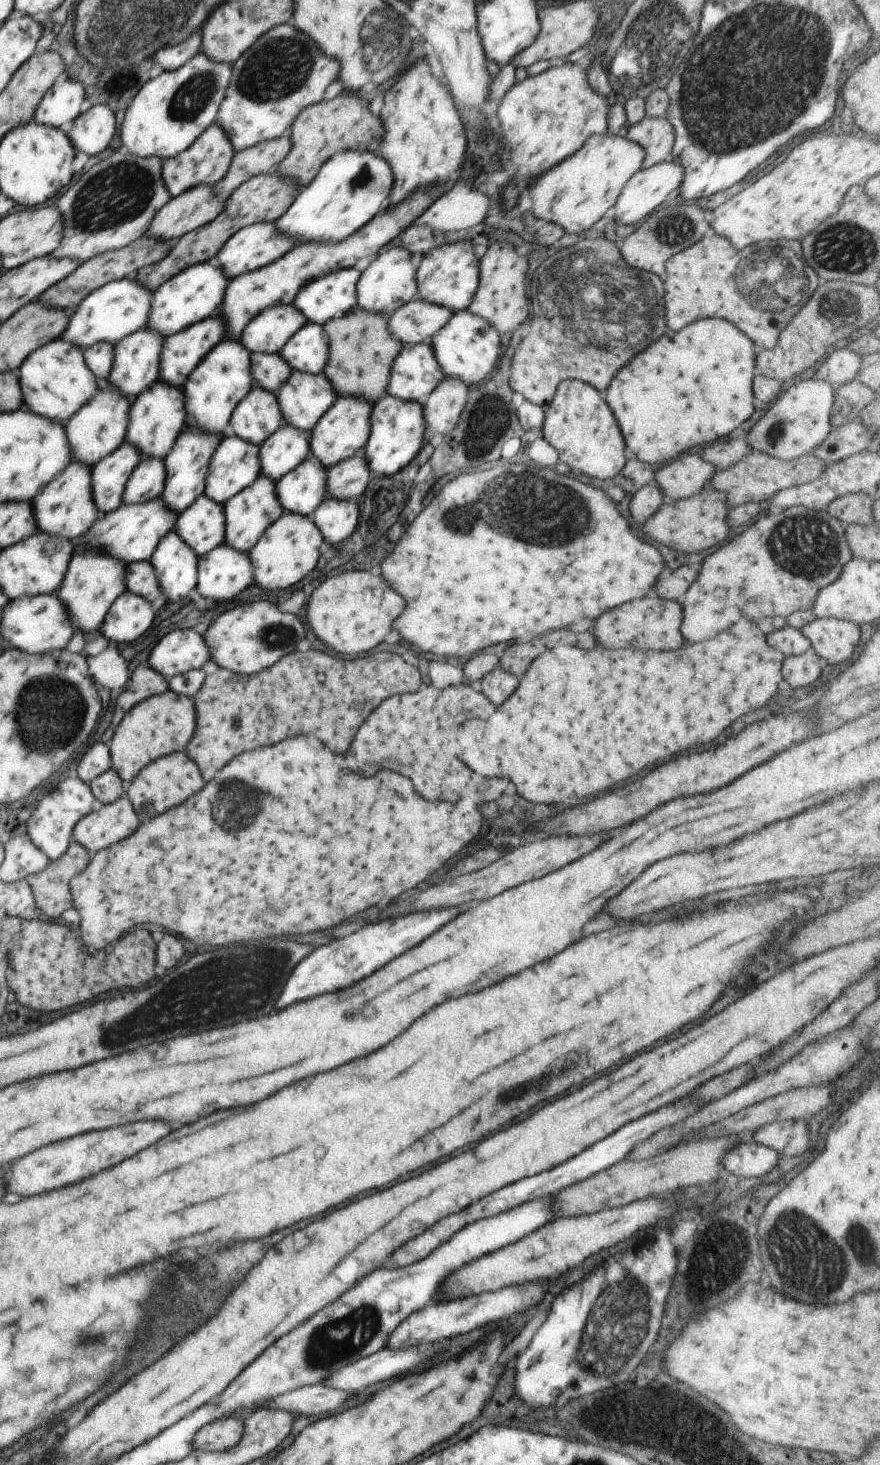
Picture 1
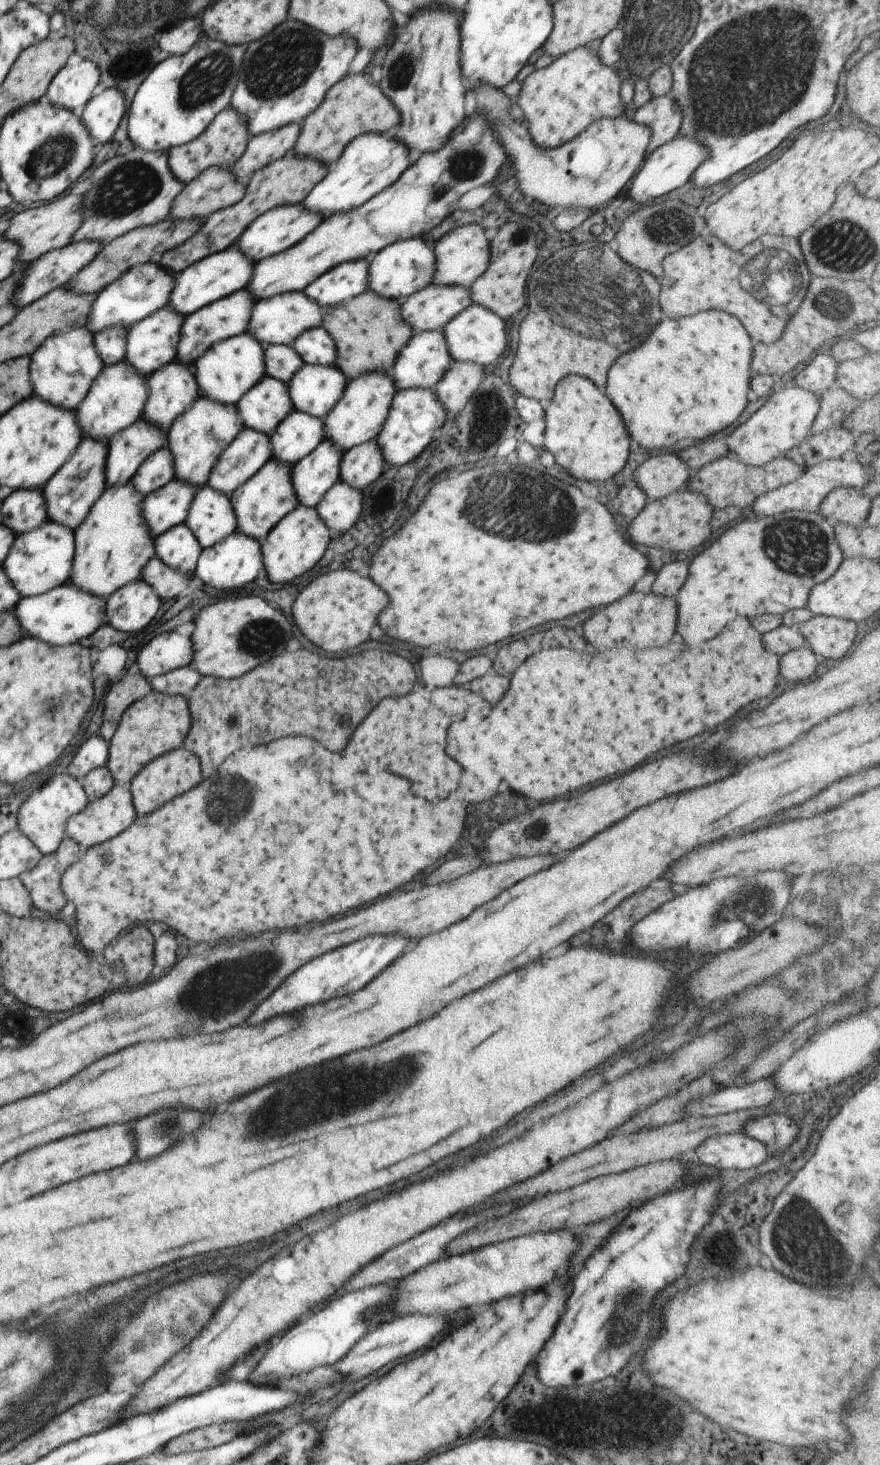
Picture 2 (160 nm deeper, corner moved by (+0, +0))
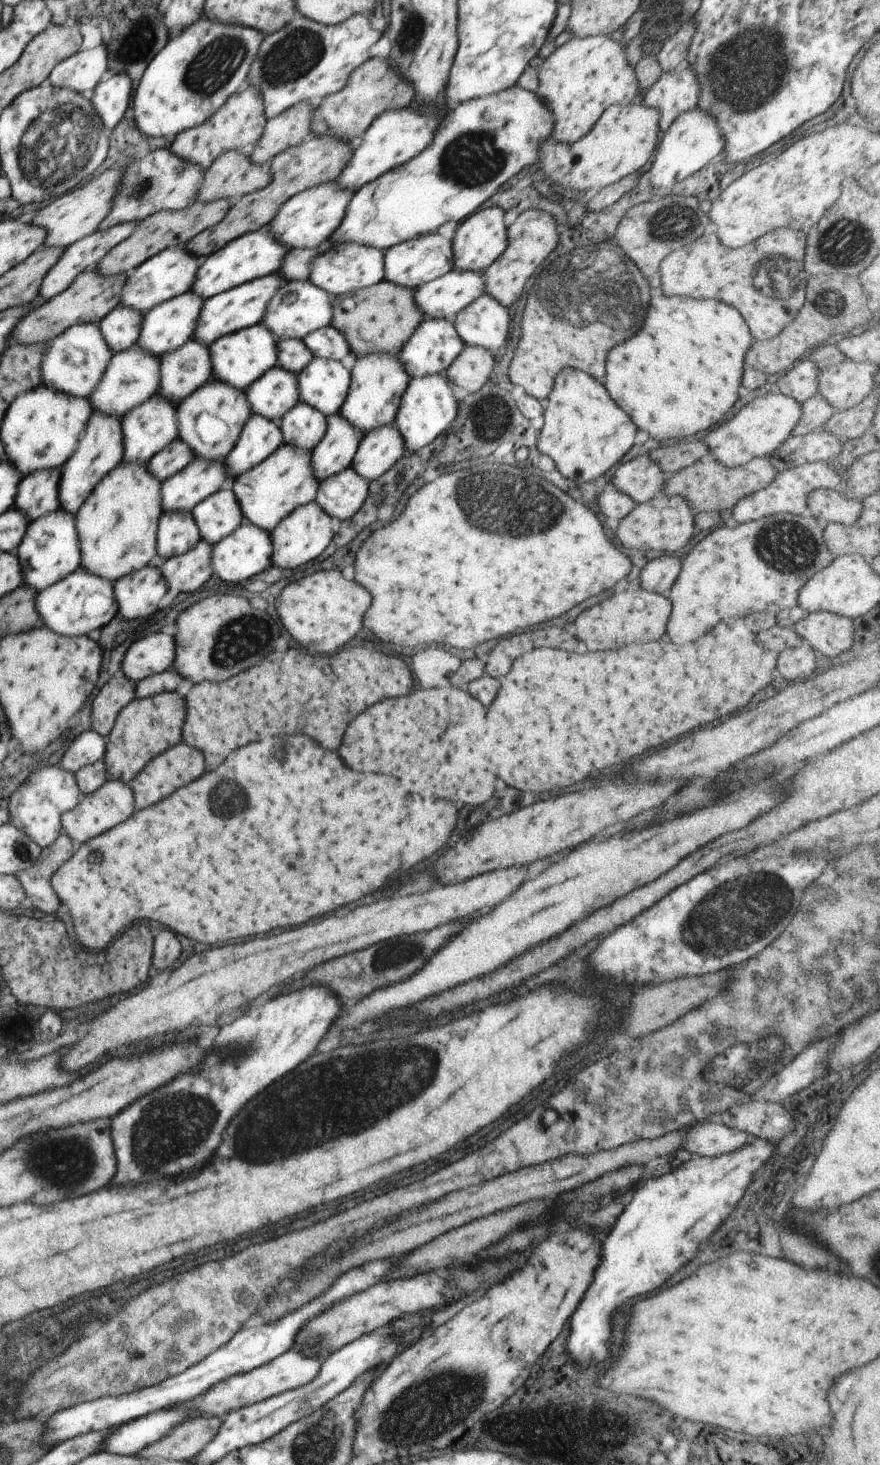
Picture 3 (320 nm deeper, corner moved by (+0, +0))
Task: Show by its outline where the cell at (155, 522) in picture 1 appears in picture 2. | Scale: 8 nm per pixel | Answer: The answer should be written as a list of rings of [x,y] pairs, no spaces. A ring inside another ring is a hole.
[[[173,479],[158,491],[147,494],[143,504],[143,517],[153,539],[187,519],[189,508],[201,488]]]

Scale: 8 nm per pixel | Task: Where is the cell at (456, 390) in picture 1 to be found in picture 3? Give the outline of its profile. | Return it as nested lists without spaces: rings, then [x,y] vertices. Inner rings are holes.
[[[467,346],[444,373],[450,384],[474,396],[490,378],[496,355],[486,348]]]

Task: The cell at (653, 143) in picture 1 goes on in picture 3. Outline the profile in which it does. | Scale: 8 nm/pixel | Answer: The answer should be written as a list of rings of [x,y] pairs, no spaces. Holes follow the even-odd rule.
[[[690,65],[664,72],[644,93],[642,104],[660,112],[658,132],[666,132],[680,114],[692,110],[698,102],[700,86]]]

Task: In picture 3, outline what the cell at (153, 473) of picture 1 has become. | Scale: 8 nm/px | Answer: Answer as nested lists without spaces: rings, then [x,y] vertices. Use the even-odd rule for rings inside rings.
[[[174,440],[168,444],[161,452],[158,452],[147,464],[146,470],[158,480],[164,482],[195,460],[192,450],[182,442]]]

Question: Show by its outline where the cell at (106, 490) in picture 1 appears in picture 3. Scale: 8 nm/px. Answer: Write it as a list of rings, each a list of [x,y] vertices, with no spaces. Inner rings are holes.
[[[155,393],[144,404],[128,412],[121,418],[122,444],[124,444],[124,456],[122,462],[128,464],[146,465],[158,452],[168,447],[168,444],[178,439],[178,418],[176,402]]]

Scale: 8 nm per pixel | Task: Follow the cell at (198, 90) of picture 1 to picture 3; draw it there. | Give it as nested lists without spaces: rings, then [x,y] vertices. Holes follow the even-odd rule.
[[[204,16],[196,20],[196,24],[188,26],[180,36],[169,40],[140,78],[133,106],[136,127],[148,137],[164,137],[172,142],[181,132],[204,124],[226,104],[230,96],[236,95],[245,86],[248,70],[256,60],[258,48],[264,38],[262,32],[248,26],[212,22]]]

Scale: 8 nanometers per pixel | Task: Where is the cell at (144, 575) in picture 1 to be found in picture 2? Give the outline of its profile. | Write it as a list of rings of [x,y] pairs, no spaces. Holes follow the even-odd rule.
[[[154,557],[148,561],[140,579],[144,579],[154,588],[160,598],[168,598],[170,602],[175,600],[180,592],[184,592],[190,586],[190,580],[195,577],[195,572],[194,575],[181,574],[158,557]]]

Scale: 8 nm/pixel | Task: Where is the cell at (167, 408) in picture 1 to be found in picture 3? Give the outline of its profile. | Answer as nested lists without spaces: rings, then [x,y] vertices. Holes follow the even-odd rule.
[[[191,338],[181,348],[164,354],[160,360],[160,386],[157,393],[178,405],[212,379],[209,346]]]

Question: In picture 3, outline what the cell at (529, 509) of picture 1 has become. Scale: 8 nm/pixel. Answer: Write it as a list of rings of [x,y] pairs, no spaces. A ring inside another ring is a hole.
[[[482,464],[442,474],[416,490],[396,520],[366,538],[356,553],[354,580],[372,594],[372,606],[363,620],[374,636],[412,648],[418,644],[474,648],[558,618],[576,604],[612,590],[630,572],[630,559],[616,550],[604,534],[601,518],[593,512],[593,506],[583,504],[560,488],[552,488],[548,480],[540,480],[540,476],[524,472],[524,468],[510,468]],[[498,526],[508,526],[502,534],[500,552]]]

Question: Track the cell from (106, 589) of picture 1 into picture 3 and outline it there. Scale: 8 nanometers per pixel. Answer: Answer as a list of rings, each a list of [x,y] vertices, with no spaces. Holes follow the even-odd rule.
[[[118,464],[104,480],[96,484],[92,494],[76,511],[75,523],[81,546],[81,566],[91,573],[116,582],[121,576],[126,576],[139,568],[158,561],[157,528],[161,516],[161,482],[158,482],[142,464]]]

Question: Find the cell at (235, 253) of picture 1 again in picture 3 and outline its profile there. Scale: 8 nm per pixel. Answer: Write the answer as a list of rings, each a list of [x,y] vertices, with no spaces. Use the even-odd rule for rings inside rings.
[[[336,181],[308,188],[308,190],[292,196],[278,208],[276,216],[267,225],[268,230],[280,244],[284,244],[288,249],[316,248],[336,232],[336,228],[340,226],[340,222],[346,214],[346,206],[354,194],[354,190],[338,188]]]

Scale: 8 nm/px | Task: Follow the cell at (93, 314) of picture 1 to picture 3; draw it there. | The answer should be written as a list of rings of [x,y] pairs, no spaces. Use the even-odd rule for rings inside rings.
[[[186,247],[162,250],[159,254],[129,271],[118,305],[134,308],[144,314],[155,308],[157,304],[191,291],[201,262],[202,259],[199,259],[196,254],[188,252]]]

